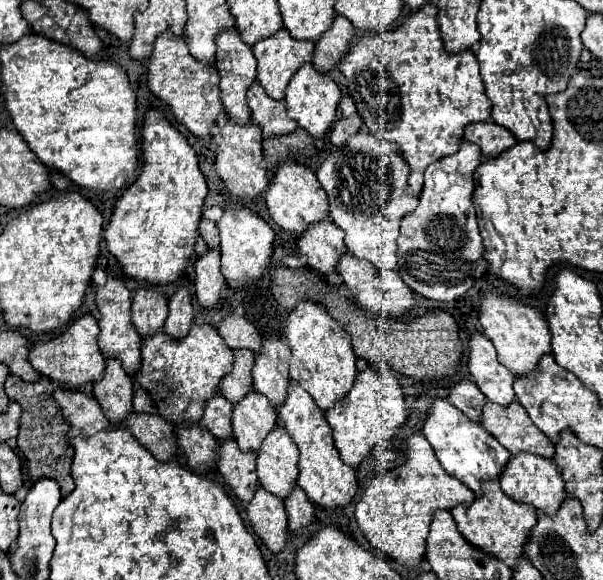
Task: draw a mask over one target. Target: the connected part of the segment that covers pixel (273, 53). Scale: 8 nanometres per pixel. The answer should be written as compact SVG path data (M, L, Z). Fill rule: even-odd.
M287 28L259 40L253 46L253 54L259 62L257 80L265 92L275 100L283 100L291 74L295 74L303 62L311 60L313 50L315 44L311 40L295 40Z

